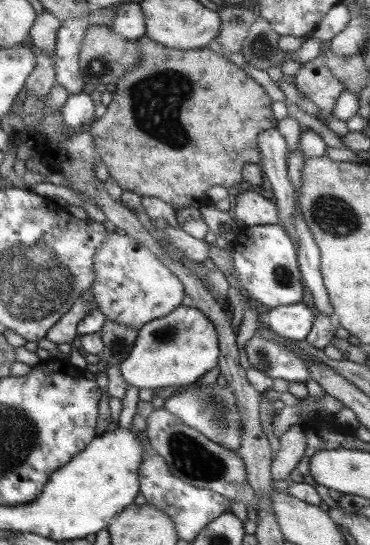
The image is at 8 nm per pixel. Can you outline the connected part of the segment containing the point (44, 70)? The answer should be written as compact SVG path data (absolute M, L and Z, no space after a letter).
M31 43L28 45L34 51L34 61L36 61L33 72L26 78L25 86L26 97L38 99L49 93L55 86L55 69L53 68L53 57L42 54L36 46Z

